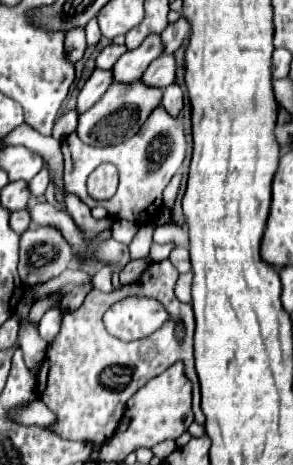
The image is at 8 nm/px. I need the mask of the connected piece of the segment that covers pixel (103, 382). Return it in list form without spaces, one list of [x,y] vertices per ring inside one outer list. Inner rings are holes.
[[[170,260],[153,262],[145,268],[145,272],[139,276],[139,280],[127,288],[115,290],[111,294],[105,294],[101,290],[91,290],[85,298],[85,302],[75,312],[63,314],[63,326],[57,334],[57,338],[47,346],[47,386],[43,388],[41,398],[45,404],[57,414],[59,424],[53,428],[59,432],[59,436],[65,436],[67,440],[81,440],[81,442],[97,442],[105,444],[117,430],[127,400],[143,386],[147,380],[151,380],[155,374],[161,374],[167,370],[169,364],[175,364],[177,360],[185,362],[187,376],[192,383],[193,414],[195,422],[203,424],[205,416],[199,406],[199,379],[195,370],[194,358],[194,332],[195,317],[191,304],[183,304],[175,298],[175,282],[179,277],[177,268]],[[127,296],[145,296],[155,298],[165,306],[171,320],[167,320],[157,332],[153,332],[147,338],[135,340],[135,342],[123,342],[115,336],[111,336],[105,330],[103,314],[119,300]],[[181,318],[187,326],[187,336],[183,344],[179,346],[175,342],[173,334],[173,320]]]

